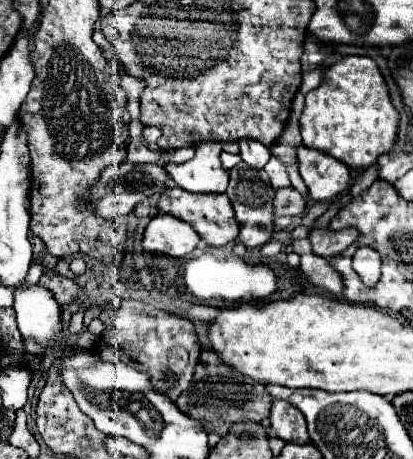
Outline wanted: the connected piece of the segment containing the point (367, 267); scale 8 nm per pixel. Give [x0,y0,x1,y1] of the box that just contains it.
[353,247,381,287]

